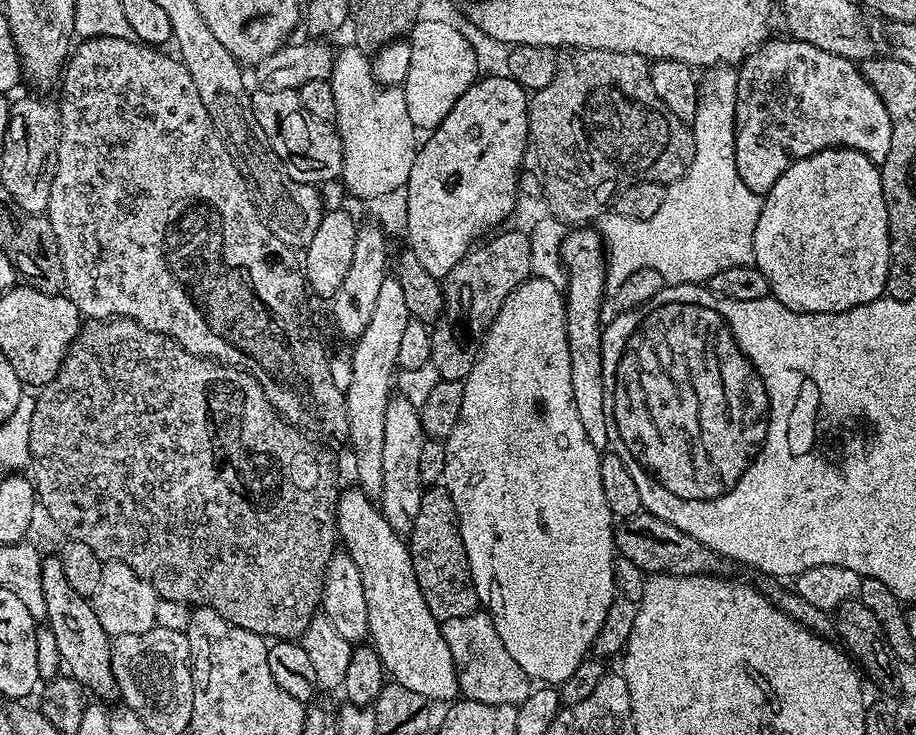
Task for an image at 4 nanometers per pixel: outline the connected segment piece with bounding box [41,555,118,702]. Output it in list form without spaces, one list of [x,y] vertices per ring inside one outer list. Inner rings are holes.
[[[45,555],[41,572],[42,588],[48,606],[46,624],[57,640],[63,667],[72,679],[77,680],[93,697],[108,702],[108,699],[115,697],[118,692],[116,678],[112,673],[112,640],[106,630],[102,630],[102,622],[98,622],[98,614],[92,608],[91,599],[74,590],[74,586],[66,578],[64,561],[59,555]]]

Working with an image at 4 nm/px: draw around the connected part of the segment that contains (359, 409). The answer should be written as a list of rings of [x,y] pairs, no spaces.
[[[388,276],[384,279],[371,321],[353,345],[354,352],[350,354],[352,381],[344,391],[348,419],[347,439],[356,450],[357,483],[368,494],[379,493],[384,487],[382,445],[386,406],[392,397],[390,382],[399,365],[402,336],[410,319],[403,283],[392,278]]]

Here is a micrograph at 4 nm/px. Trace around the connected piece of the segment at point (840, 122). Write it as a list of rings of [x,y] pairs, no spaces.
[[[791,38],[783,39],[765,39],[759,47],[749,51],[743,57],[742,63],[744,62],[744,65],[739,65],[738,68],[736,77],[736,173],[740,175],[744,185],[757,194],[767,193],[772,183],[775,182],[781,172],[792,164],[793,160],[800,160],[803,156],[820,152],[824,148],[835,148],[837,146],[854,148],[856,151],[861,152],[862,155],[870,157],[873,162],[883,161],[885,154],[892,149],[890,114],[886,114],[886,106],[882,102],[882,98],[878,98],[876,91],[864,81],[864,75],[861,74],[859,67],[853,61],[830,54],[810,42],[802,42]]]

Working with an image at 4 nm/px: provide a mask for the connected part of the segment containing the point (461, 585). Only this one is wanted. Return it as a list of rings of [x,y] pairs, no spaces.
[[[429,487],[428,493],[420,500],[420,509],[416,512],[416,517],[412,520],[412,540],[410,536],[410,547],[413,557],[418,561],[419,571],[425,572],[432,579],[432,584],[436,587],[436,592],[440,595],[440,600],[449,608],[452,616],[468,616],[468,608],[472,608],[472,594],[475,592],[474,585],[468,588],[471,580],[471,570],[464,572],[464,566],[469,563],[468,556],[464,553],[464,543],[457,528],[457,513],[453,493],[447,487]]]

